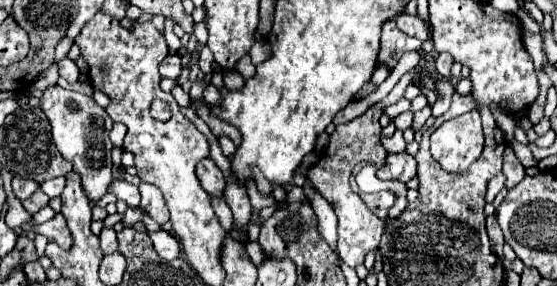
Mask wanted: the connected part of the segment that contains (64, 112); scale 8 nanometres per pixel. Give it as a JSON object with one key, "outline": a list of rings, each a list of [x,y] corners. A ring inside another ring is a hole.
{"outline":[[[49,85],[41,97],[39,107],[51,121],[51,133],[53,133],[57,151],[67,161],[73,163],[73,169],[83,179],[83,189],[89,195],[89,199],[91,201],[101,199],[113,181],[113,175],[111,175],[111,169],[113,169],[111,147],[113,145],[109,141],[109,131],[113,127],[113,121],[107,115],[107,111],[99,107],[91,95],[65,89],[61,85]]]}

